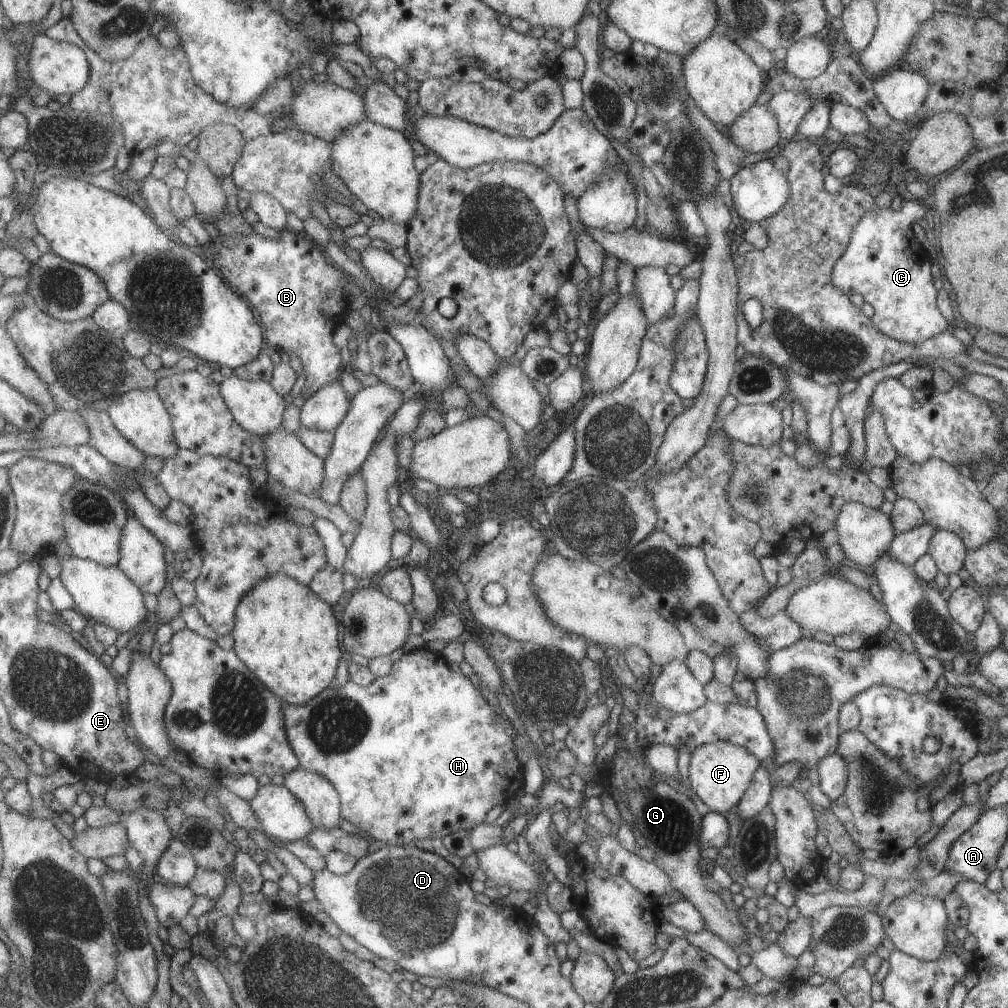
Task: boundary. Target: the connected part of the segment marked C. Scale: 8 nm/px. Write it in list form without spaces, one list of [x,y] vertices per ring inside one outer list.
[[[906,197],[899,210],[892,210],[890,207],[881,208],[875,204],[866,210],[853,227],[845,252],[833,263],[830,274],[830,281],[834,287],[841,289],[847,296],[860,294],[864,302],[872,306],[874,314],[870,319],[879,332],[886,337],[909,344],[934,337],[947,328],[947,317],[941,315],[935,305],[937,286],[934,285],[929,271],[934,260],[930,252],[915,239],[911,229],[911,220],[920,215],[917,211],[913,212],[913,208],[929,208],[929,206]]]

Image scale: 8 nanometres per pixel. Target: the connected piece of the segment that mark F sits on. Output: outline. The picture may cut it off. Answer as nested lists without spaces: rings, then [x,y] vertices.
[[[715,741],[696,746],[690,752],[688,780],[692,791],[707,808],[713,812],[725,814],[728,810],[733,810],[739,802],[759,767],[760,762],[757,758],[742,746],[727,741]]]

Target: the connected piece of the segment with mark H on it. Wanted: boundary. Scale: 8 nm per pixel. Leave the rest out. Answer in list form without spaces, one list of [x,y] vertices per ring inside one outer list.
[[[423,649],[404,653],[399,661],[394,662],[394,668],[387,676],[377,677],[368,687],[361,686],[353,680],[348,680],[342,686],[329,685],[306,705],[284,702],[283,712],[289,742],[300,758],[302,767],[326,776],[340,791],[345,820],[351,822],[359,833],[370,839],[382,840],[385,844],[409,845],[425,838],[444,839],[460,830],[471,831],[477,825],[485,823],[487,814],[497,804],[507,805],[514,802],[525,786],[525,772],[517,758],[517,748],[513,742],[513,736],[517,735],[515,728],[507,718],[499,718],[495,708],[481,696],[481,692],[473,686],[469,677],[455,672],[441,652]]]

